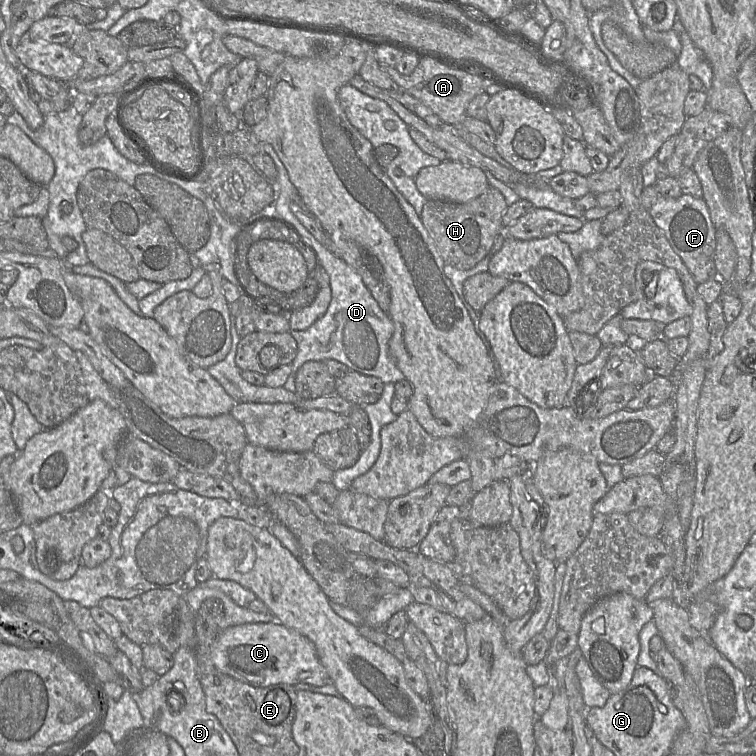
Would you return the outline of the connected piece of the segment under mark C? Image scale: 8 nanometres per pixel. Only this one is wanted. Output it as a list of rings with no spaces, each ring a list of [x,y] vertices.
[[[279,622],[242,624],[221,631],[213,643],[211,659],[221,672],[254,687],[299,683],[324,686],[329,682],[315,645]]]

